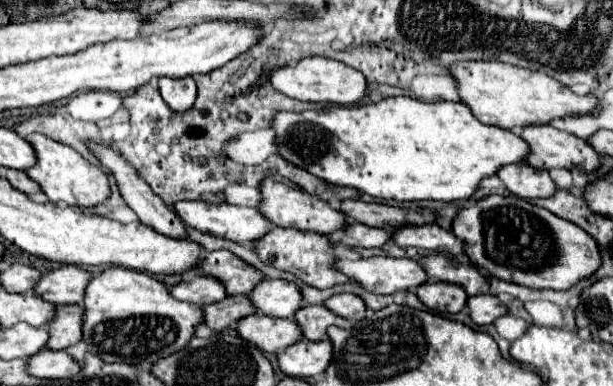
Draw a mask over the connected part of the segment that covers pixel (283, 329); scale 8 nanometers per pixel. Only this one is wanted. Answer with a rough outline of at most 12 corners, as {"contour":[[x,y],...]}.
{"contour":[[247,315],[239,335],[265,353],[303,339],[293,319]]}

